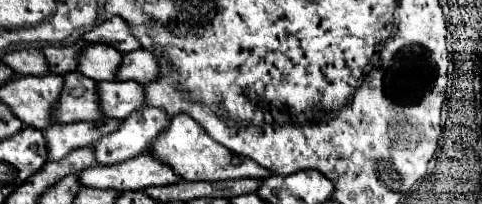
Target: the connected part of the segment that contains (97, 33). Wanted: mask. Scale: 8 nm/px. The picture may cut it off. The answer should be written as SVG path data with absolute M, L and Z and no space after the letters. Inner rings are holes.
M113 16L107 22L103 22L101 26L93 28L91 32L87 32L83 36L83 40L93 42L93 44L95 42L107 44L107 46L113 46L113 48L117 48L119 52L125 52L125 54L141 48L139 40L131 32L131 26L119 16Z

